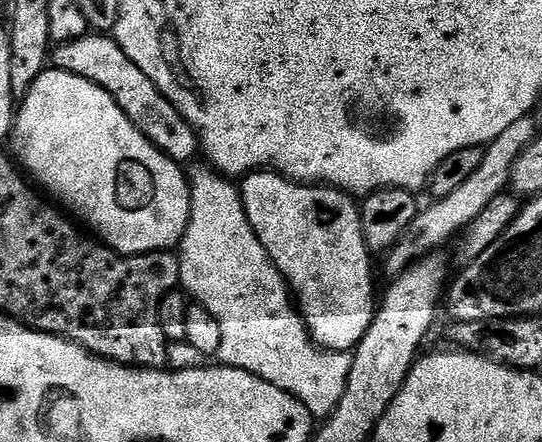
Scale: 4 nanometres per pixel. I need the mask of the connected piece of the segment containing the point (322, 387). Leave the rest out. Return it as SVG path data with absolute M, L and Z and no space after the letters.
M198 166L189 174L191 211L187 231L177 247L179 280L182 289L198 305L205 307L209 316L217 320L217 324L221 324L218 361L222 365L249 372L289 392L289 396L301 400L301 404L305 404L305 408L309 408L309 412L315 415L316 419L330 418L337 404L341 404L341 396L345 396L352 355L341 350L324 350L314 342L293 301L287 281L283 279L283 273L273 264L261 240L257 240L257 232L253 232L249 224L249 216L245 216L240 187L236 183L234 186L229 179Z

